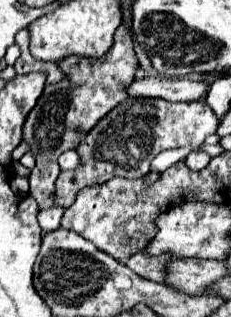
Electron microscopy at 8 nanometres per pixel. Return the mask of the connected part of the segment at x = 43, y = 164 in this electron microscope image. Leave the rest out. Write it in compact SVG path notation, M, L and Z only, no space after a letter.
M122 23L116 29L114 43L104 57L92 61L90 57L66 57L60 61L60 69L66 75L58 85L46 85L36 107L24 123L24 139L30 145L32 155L36 157L36 167L30 173L30 195L38 201L40 209L52 207L54 201L54 181L60 175L58 155L76 149L84 133L88 133L110 109L128 97L126 89L134 81L134 71L138 59L132 47L130 27Z

